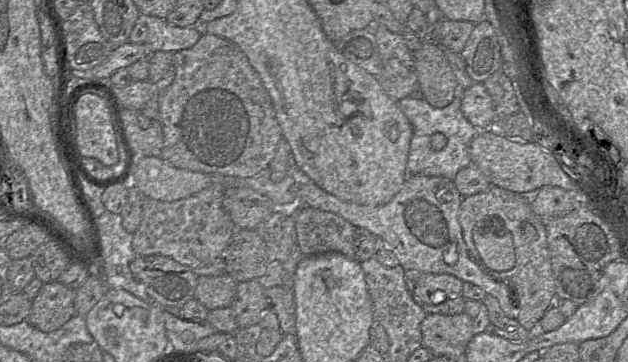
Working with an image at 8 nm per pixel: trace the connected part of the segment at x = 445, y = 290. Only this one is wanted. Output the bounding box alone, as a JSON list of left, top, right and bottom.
[415,274,463,305]

